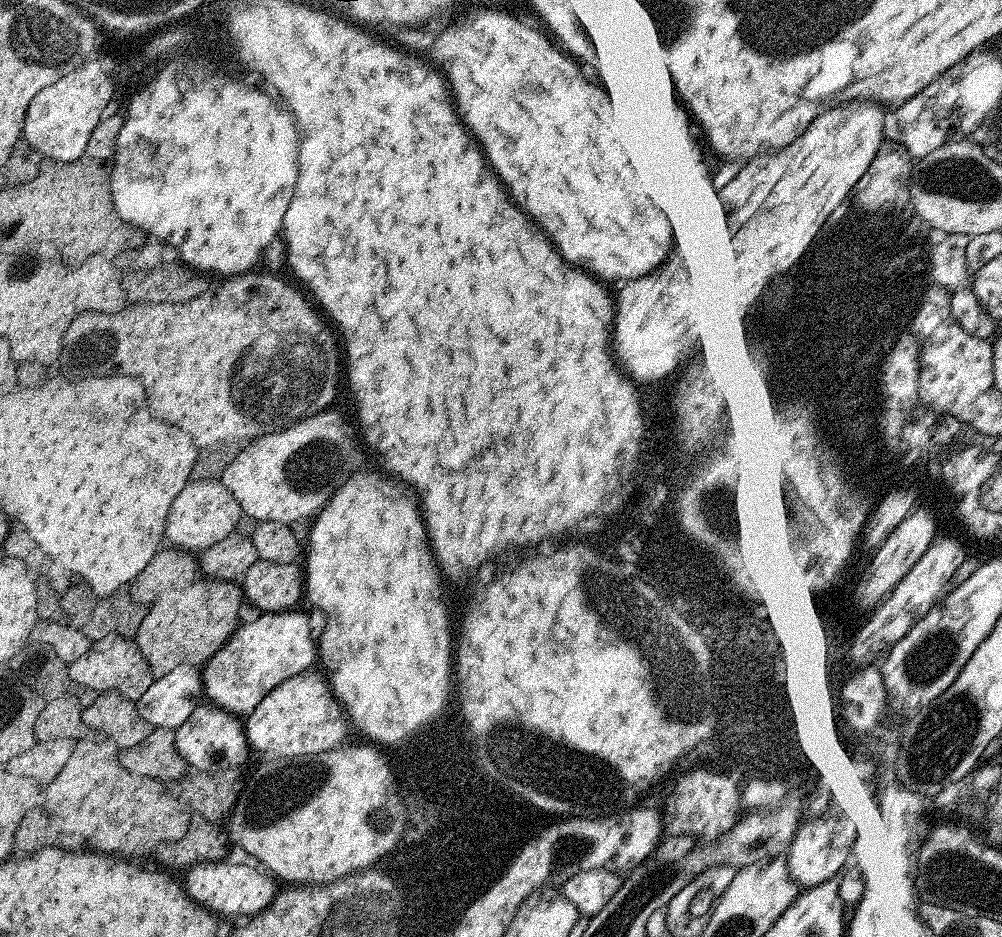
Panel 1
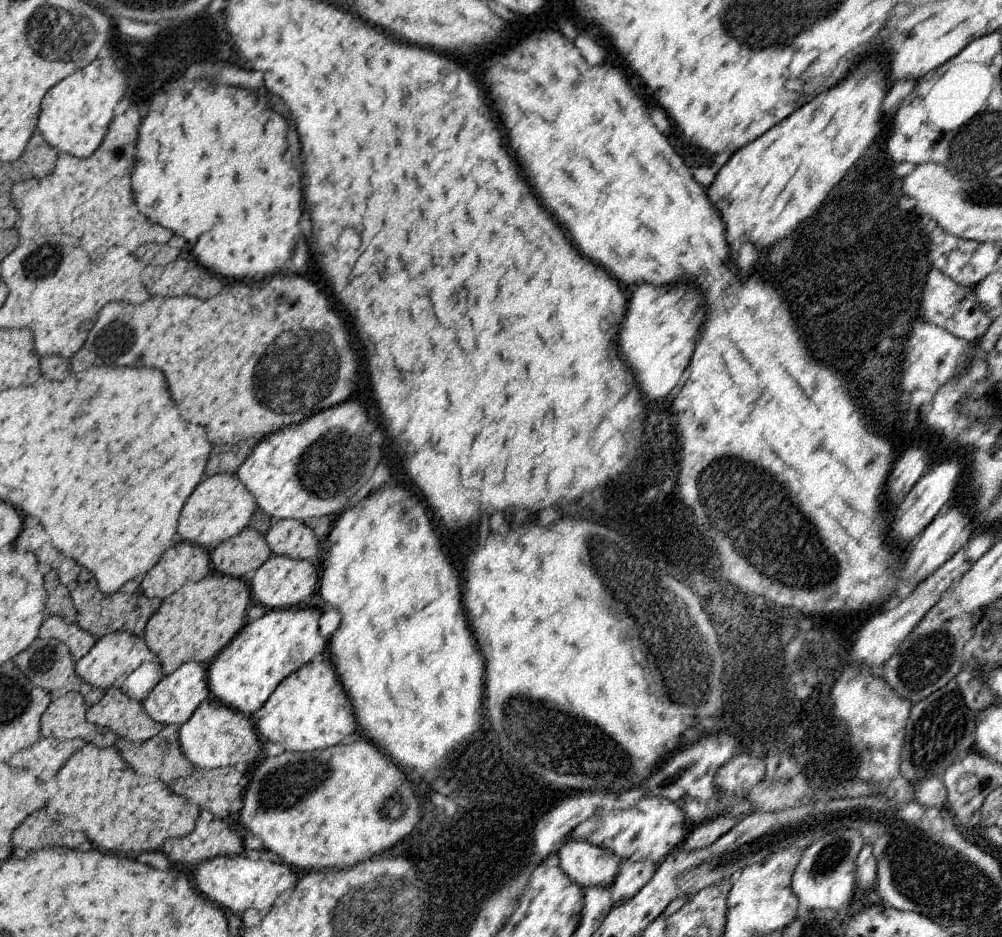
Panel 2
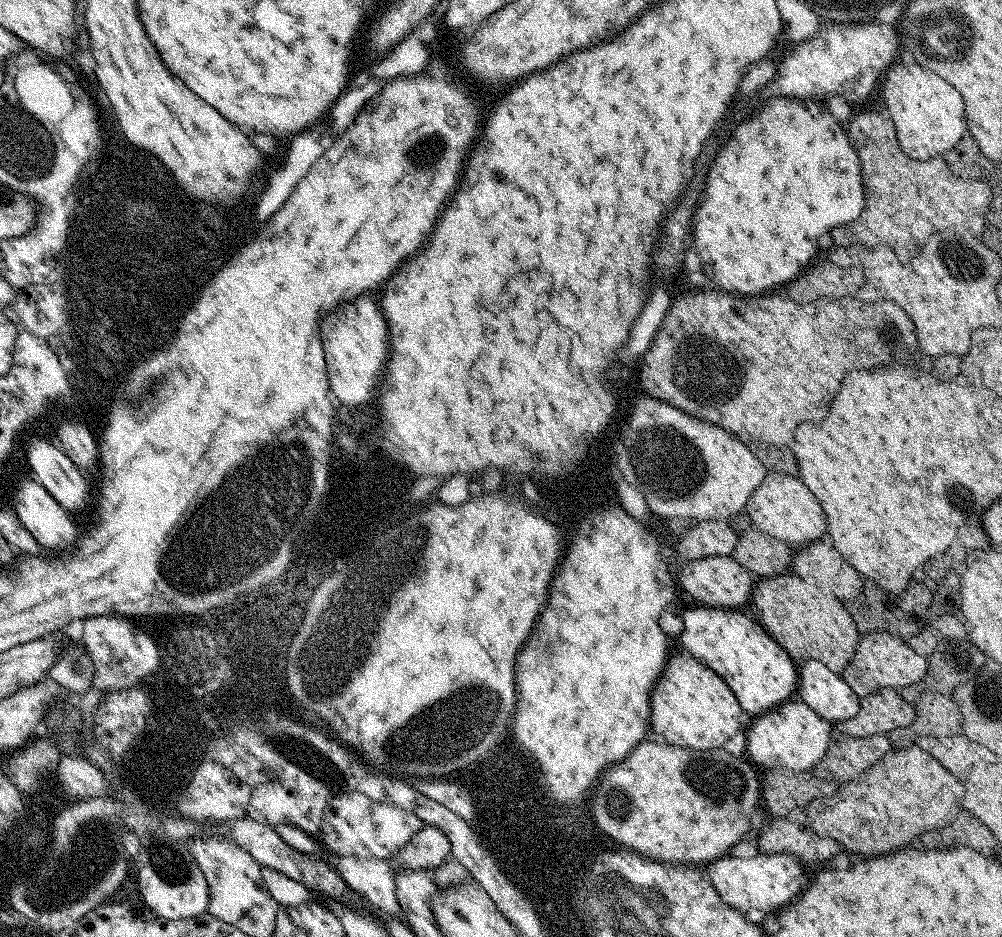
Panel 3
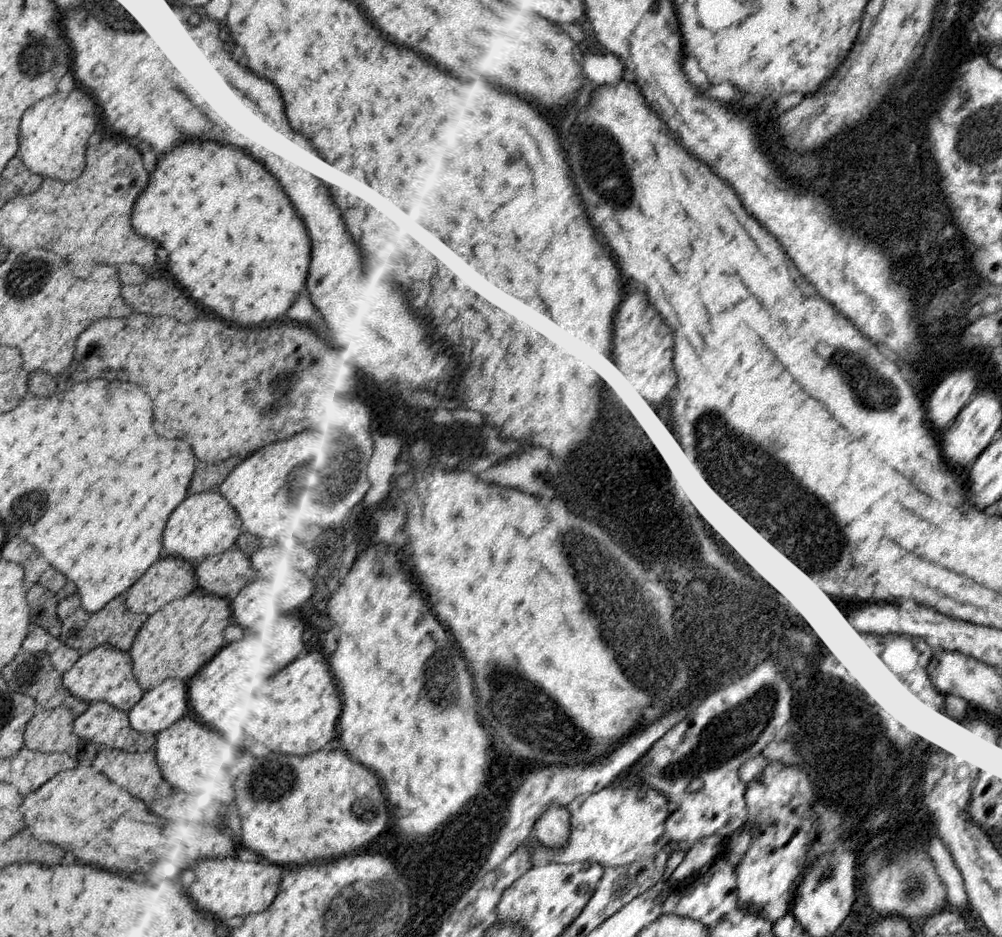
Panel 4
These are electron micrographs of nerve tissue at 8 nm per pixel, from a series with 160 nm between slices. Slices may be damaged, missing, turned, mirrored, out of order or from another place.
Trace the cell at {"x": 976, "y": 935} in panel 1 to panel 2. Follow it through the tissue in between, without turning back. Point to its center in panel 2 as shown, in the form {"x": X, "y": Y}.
{"x": 877, "y": 934}

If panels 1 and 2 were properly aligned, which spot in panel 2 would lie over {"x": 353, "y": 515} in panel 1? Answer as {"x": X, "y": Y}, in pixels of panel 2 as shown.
{"x": 365, "y": 511}

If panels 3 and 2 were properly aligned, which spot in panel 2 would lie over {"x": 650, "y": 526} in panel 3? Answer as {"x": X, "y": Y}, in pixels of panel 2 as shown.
{"x": 351, "y": 526}

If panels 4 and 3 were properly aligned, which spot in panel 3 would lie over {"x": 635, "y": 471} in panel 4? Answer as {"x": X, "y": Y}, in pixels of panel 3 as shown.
{"x": 362, "y": 470}

